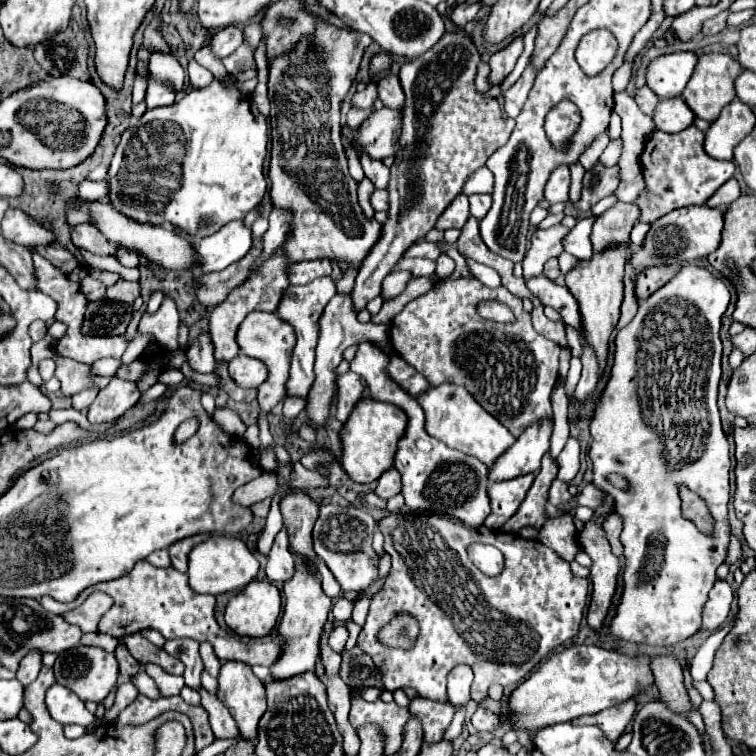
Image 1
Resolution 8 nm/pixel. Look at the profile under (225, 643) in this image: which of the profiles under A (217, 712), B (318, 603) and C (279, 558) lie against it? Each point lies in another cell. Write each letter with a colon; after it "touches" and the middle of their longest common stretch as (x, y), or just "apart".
A: apart
B: touches (282, 651)
C: apart

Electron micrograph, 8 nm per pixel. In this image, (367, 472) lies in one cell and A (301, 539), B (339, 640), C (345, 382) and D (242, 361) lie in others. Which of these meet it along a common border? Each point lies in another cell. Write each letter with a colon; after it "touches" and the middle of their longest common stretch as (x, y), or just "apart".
A: apart
B: apart
C: touches (353, 409)
D: apart

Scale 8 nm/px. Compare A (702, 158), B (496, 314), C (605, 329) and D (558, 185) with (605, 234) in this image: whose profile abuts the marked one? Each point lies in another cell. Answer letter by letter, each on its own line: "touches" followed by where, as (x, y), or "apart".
A: touches (639, 209)
B: apart
C: touches (608, 247)
D: apart

